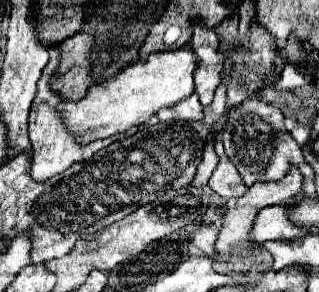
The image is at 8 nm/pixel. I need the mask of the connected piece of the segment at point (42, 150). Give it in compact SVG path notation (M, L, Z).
M51 45L49 47L51 51L51 59L47 63L47 67L43 69L43 75L39 79L39 89L37 89L37 95L33 99L33 105L31 105L31 111L29 111L29 139L31 139L31 145L33 145L33 169L31 169L31 175L33 179L37 181L45 181L45 179L51 179L53 175L65 171L67 167L71 167L73 163L77 161L83 161L83 159L89 159L93 157L99 149L107 147L111 141L105 139L105 141L91 141L91 143L79 143L79 139L75 139L75 135L71 135L67 131L67 127L63 127L63 119L59 117L57 113L57 107L59 103L67 101L65 97L61 97L57 91L51 89L51 79L55 77L57 69L59 69L59 63L61 63L61 49L59 45Z

